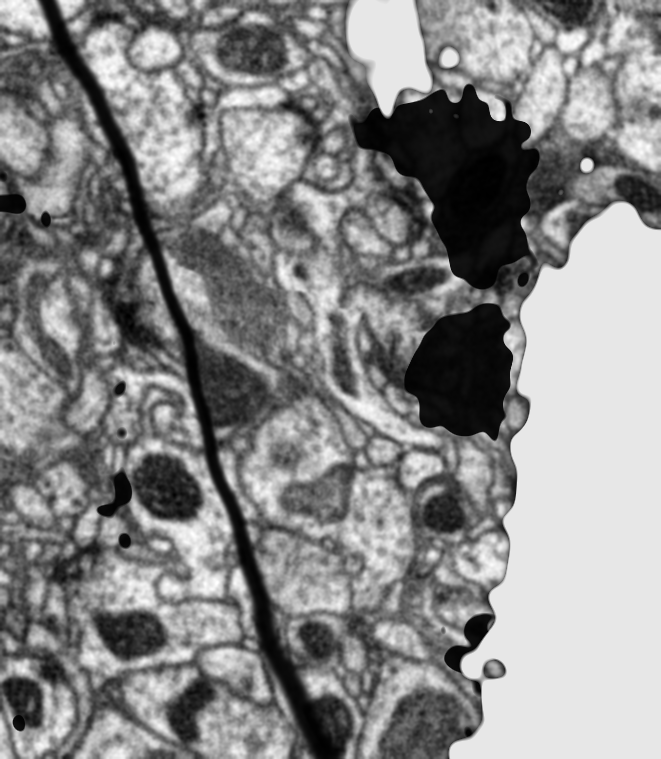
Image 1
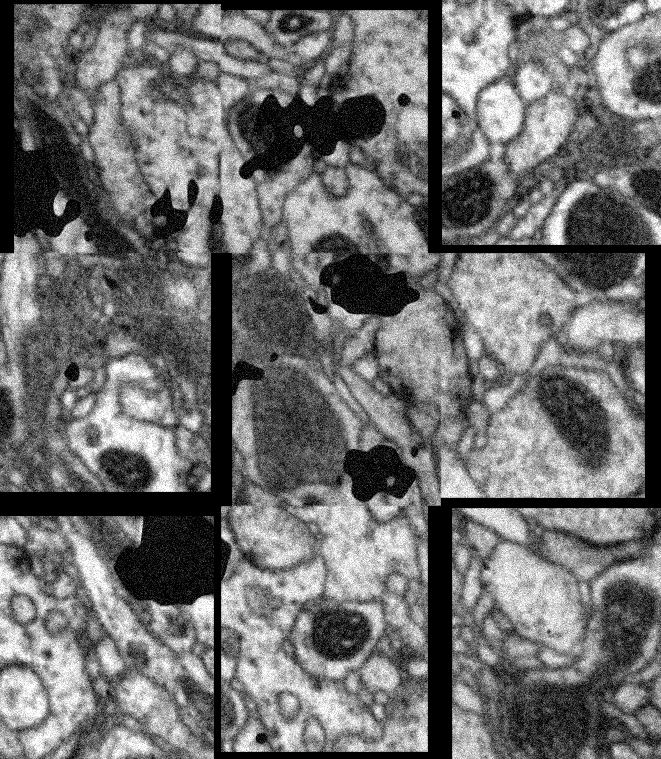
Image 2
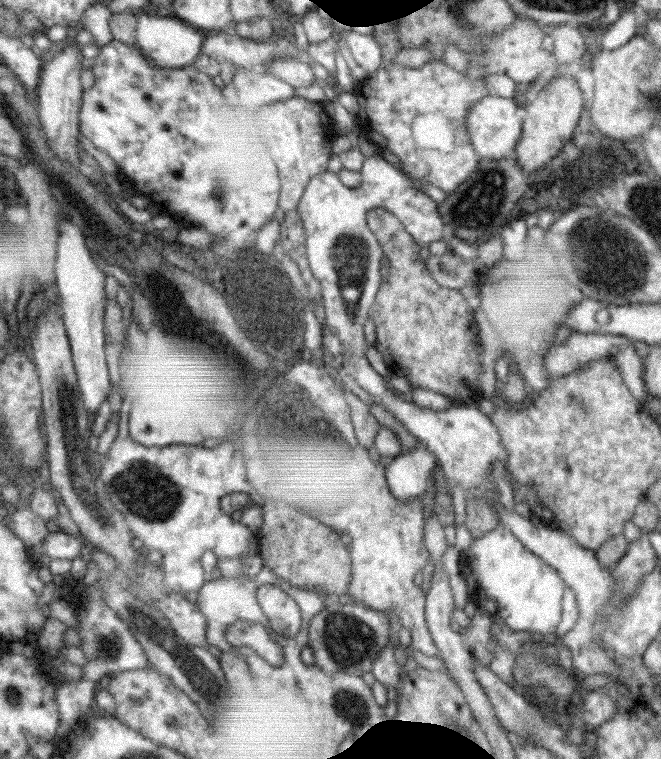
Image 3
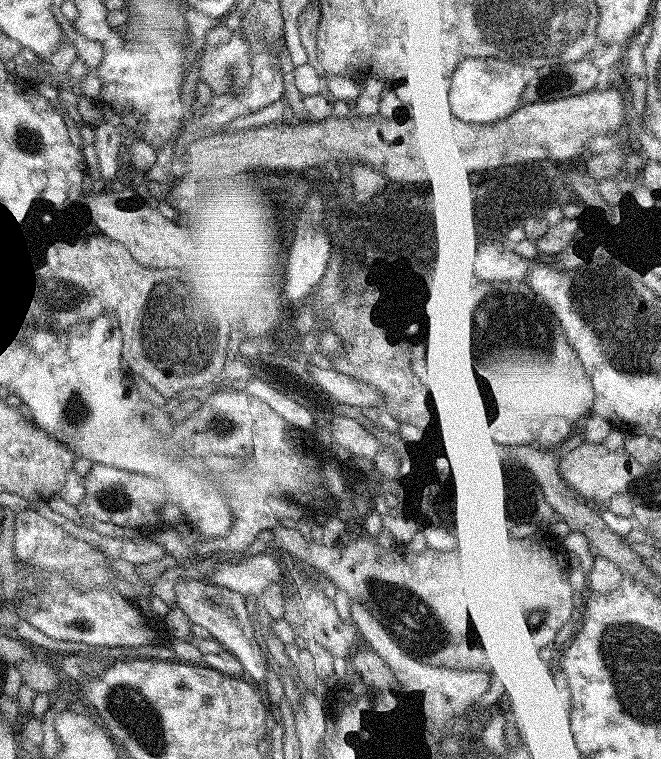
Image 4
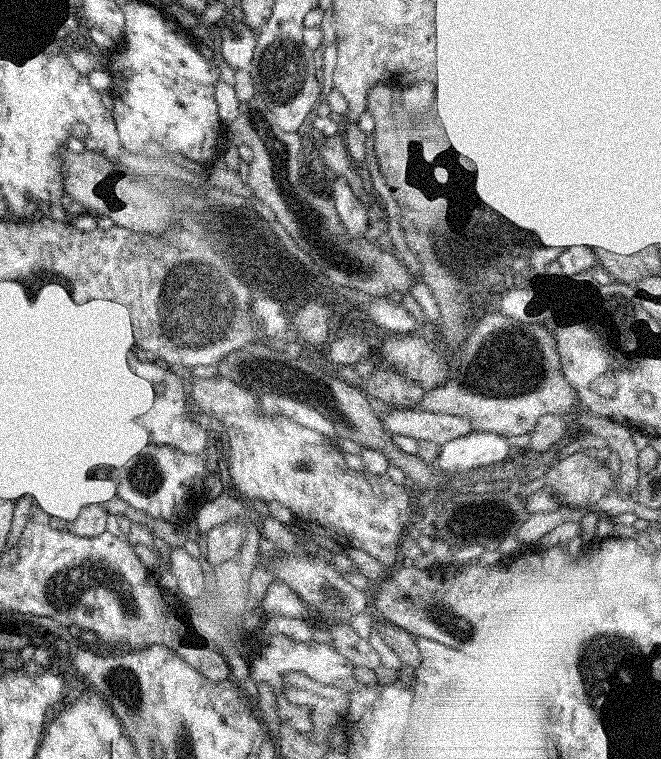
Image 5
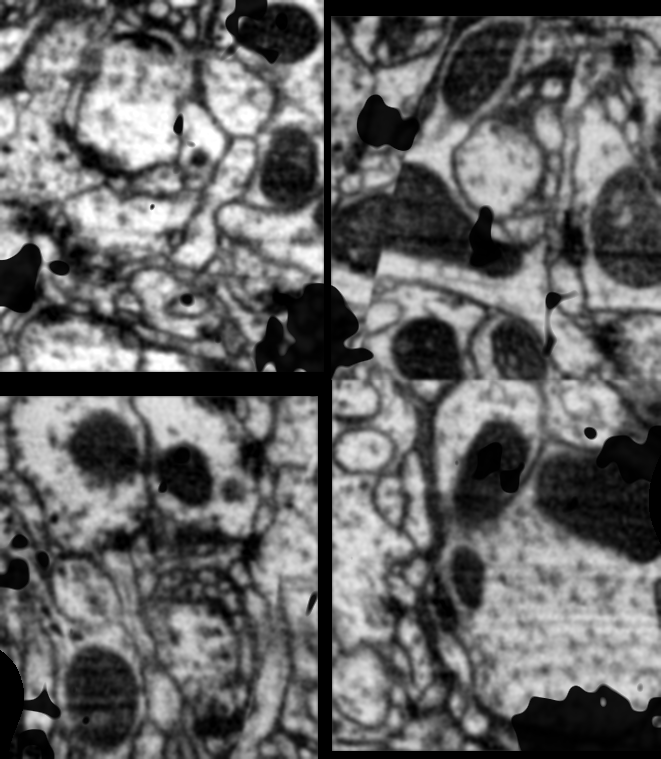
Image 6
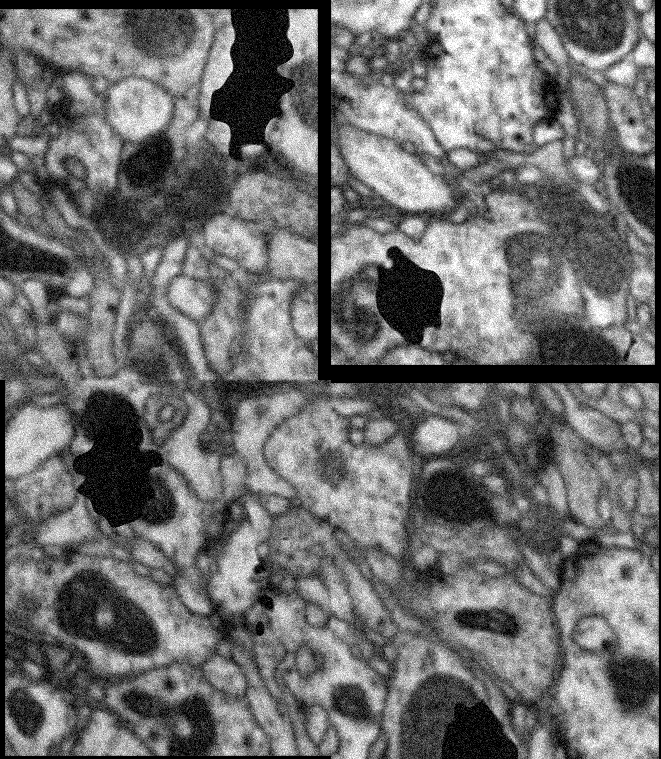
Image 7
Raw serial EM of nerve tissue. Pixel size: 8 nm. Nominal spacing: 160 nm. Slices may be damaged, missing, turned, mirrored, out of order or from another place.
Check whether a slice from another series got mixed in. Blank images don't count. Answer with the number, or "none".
6

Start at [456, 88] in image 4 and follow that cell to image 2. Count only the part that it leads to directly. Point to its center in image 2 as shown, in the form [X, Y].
[502, 112]

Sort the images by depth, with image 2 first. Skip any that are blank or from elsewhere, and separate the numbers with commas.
2, 3, 1, 7, 5, 4

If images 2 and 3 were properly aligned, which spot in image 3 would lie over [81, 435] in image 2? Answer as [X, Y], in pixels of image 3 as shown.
[100, 457]

